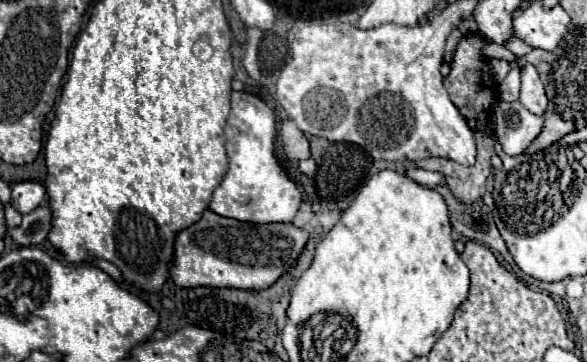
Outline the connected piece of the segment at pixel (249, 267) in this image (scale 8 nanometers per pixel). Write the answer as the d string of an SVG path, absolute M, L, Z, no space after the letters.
M205 210L201 220L177 232L169 278L183 288L269 288L287 272L303 250L309 234L293 224L247 224Z

